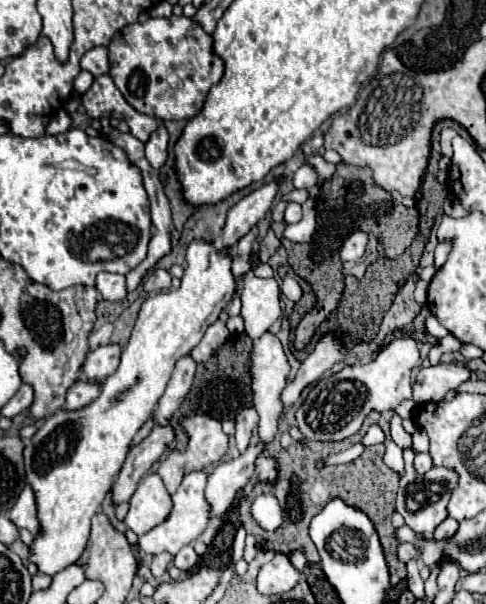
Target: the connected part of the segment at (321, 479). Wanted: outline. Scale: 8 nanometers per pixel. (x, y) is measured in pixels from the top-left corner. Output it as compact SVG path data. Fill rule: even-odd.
M309 440L293 442L287 450L279 450L279 454L277 454L277 460L281 466L279 478L273 484L257 484L255 482L251 496L273 494L283 508L283 524L273 534L267 534L265 530L261 530L261 526L257 526L257 522L253 522L249 510L245 510L247 506L251 506L251 500L253 500L249 496L245 502L241 502L243 504L241 522L247 530L247 534L253 534L257 538L259 546L265 550L273 550L273 552L281 552L281 554L291 554L295 550L303 550L307 560L315 564L315 562L319 562L319 554L317 554L317 550L309 538L309 532L307 532L309 522L327 504L327 500L339 496L347 504L363 510L375 524L379 538L381 538L381 546L383 546L387 562L389 562L391 584L397 586L407 576L405 564L397 558L397 546L399 546L399 540L395 538L397 528L391 524L391 516L395 512L395 494L397 494L397 486L399 486L399 474L383 464L383 452L385 452L385 446L375 444L375 446L365 448L361 458L357 458L351 464L317 468L315 462L311 462L311 442Z

